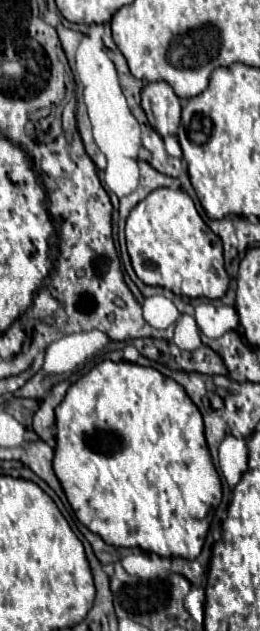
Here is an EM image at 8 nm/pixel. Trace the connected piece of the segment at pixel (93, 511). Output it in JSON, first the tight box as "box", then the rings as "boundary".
{"box":[54,359,222,559],"boundary":[[[110,359],[98,363],[96,367],[92,367],[84,377],[80,377],[66,393],[64,401],[58,405],[56,409],[56,451],[54,451],[54,473],[62,483],[62,489],[78,517],[80,523],[84,523],[92,533],[100,535],[108,545],[114,547],[138,547],[142,551],[150,551],[156,553],[160,557],[182,557],[182,559],[196,559],[200,555],[200,549],[204,545],[210,521],[214,517],[214,509],[218,507],[220,499],[222,499],[222,485],[220,485],[220,477],[214,469],[206,439],[204,439],[204,423],[202,423],[202,413],[198,411],[198,407],[194,407],[194,403],[190,401],[190,397],[186,395],[186,391],[182,391],[182,387],[170,379],[164,377],[160,371],[152,369],[152,367],[142,367],[136,363],[128,363],[128,361],[120,361],[114,363]]]}

